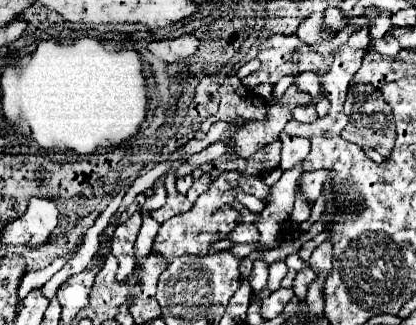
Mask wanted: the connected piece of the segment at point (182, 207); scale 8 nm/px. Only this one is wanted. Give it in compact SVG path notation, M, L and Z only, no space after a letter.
M169 171L167 177L165 177L167 203L165 203L165 207L161 207L161 209L157 209L157 211L151 213L151 217L153 217L157 223L163 223L163 221L167 221L167 219L171 219L171 217L175 217L175 215L179 215L179 213L185 213L185 211L189 211L189 209L193 207L191 201L175 189L175 181L177 181L177 177Z

